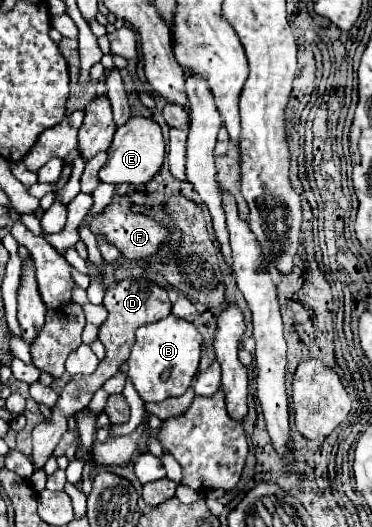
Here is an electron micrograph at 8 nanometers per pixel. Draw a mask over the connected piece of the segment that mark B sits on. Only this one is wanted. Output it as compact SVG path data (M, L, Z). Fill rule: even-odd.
M173 314L155 322L145 324L137 330L137 342L127 360L129 378L143 398L143 402L161 402L171 396L181 396L191 386L191 380L199 368L201 356L201 338L197 328Z

